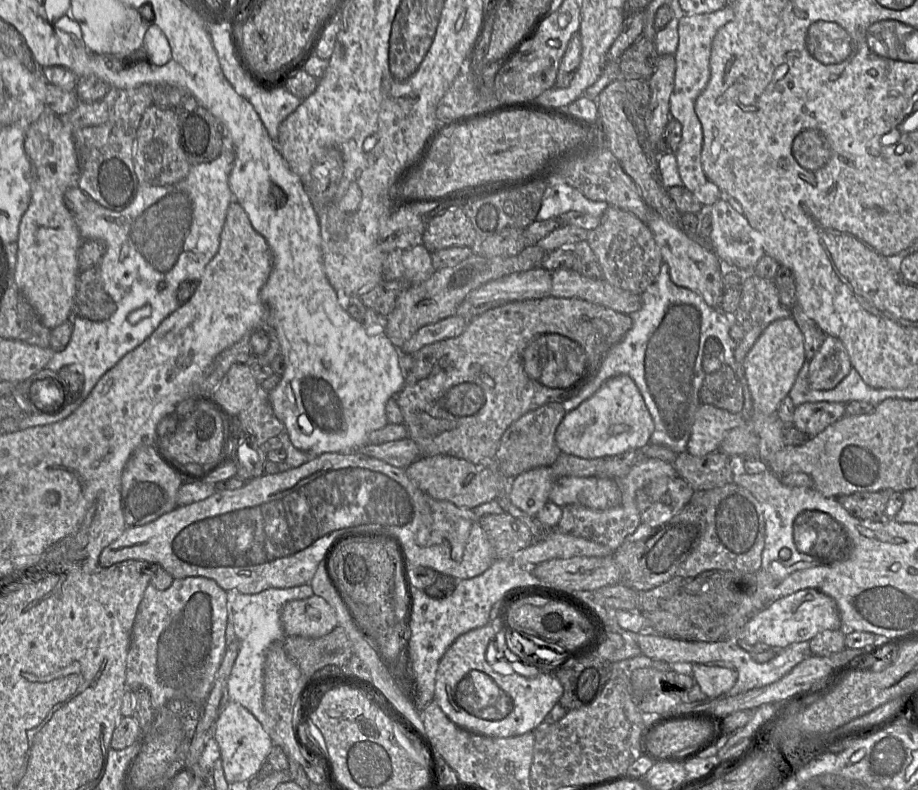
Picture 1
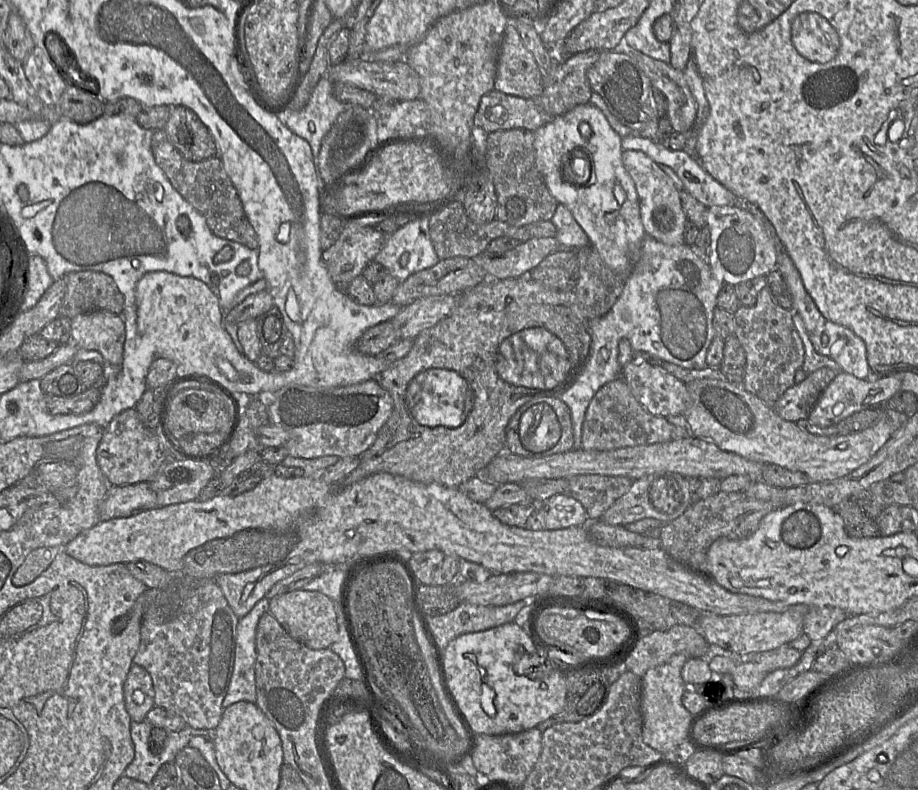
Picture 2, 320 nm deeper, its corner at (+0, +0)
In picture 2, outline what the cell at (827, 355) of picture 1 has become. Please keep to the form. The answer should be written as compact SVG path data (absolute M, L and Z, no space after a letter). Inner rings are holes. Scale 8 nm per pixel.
M820 368L799 384L788 388L773 404L774 411L785 421L796 423L808 419L822 392L836 377L837 373L829 368Z

